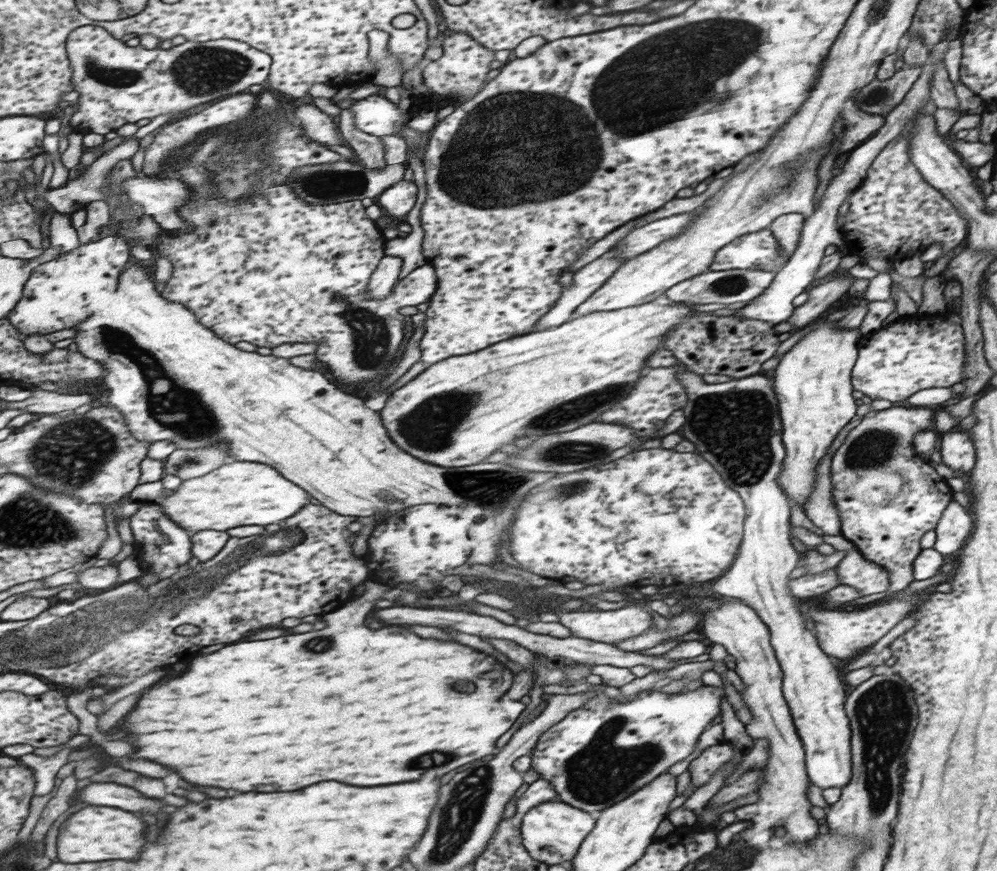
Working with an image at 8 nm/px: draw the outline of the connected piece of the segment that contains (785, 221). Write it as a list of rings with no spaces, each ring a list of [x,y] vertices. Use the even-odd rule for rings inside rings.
[[[798,212],[781,214],[767,227],[780,245],[778,255],[789,258],[797,246],[804,218]]]

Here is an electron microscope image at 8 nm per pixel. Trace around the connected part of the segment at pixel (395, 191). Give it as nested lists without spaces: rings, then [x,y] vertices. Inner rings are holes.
[[[403,180],[379,196],[378,202],[391,217],[407,216],[418,201],[418,186],[415,180]]]

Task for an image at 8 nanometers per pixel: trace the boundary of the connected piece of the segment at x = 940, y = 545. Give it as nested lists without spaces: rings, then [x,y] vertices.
[[[955,500],[949,503],[934,531],[932,549],[940,555],[954,554],[962,549],[973,530],[971,517]]]

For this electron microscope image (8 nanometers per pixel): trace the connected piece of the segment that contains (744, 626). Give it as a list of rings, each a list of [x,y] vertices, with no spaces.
[[[704,597],[699,598],[695,602],[694,608],[704,610],[702,614],[702,623],[699,626],[699,632],[702,637],[708,638],[713,644],[721,644],[724,646],[727,653],[733,656],[735,662],[734,671],[743,684],[743,691],[739,694],[743,702],[749,708],[753,719],[750,723],[744,726],[746,733],[752,738],[764,738],[769,746],[768,757],[764,771],[765,782],[757,788],[759,798],[756,803],[743,805],[734,810],[734,814],[740,820],[749,820],[753,826],[757,828],[771,828],[771,826],[783,826],[786,830],[787,836],[789,835],[789,842],[807,842],[813,840],[817,834],[817,824],[815,819],[809,816],[809,801],[807,800],[808,784],[807,776],[805,776],[805,768],[803,768],[803,751],[801,748],[800,737],[797,736],[796,728],[792,723],[792,715],[788,709],[788,703],[782,695],[783,687],[783,673],[780,669],[780,664],[773,656],[773,650],[769,646],[769,633],[765,628],[765,623],[759,620],[754,610],[744,605],[741,601],[729,599],[726,601],[724,597],[712,598]]]

